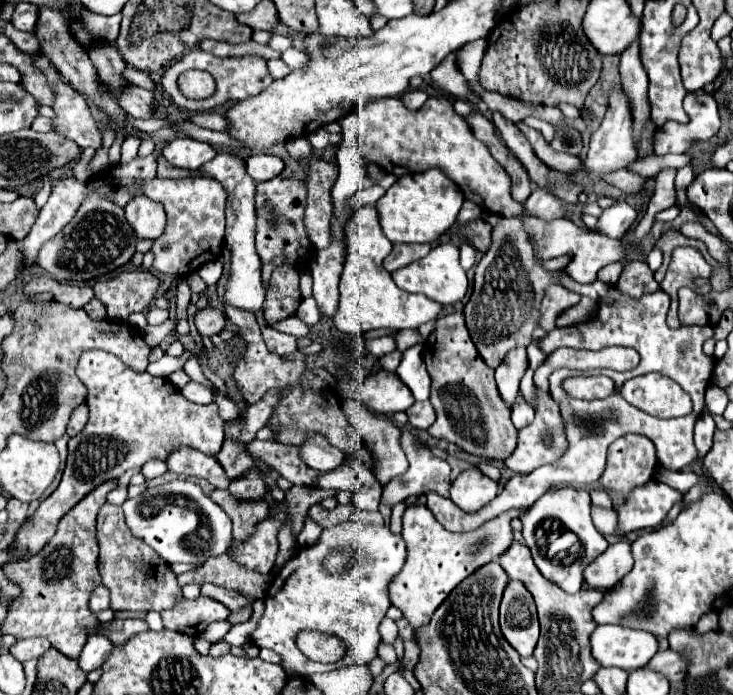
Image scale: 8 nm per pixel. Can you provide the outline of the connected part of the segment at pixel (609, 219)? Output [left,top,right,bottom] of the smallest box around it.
[599,198,637,238]

